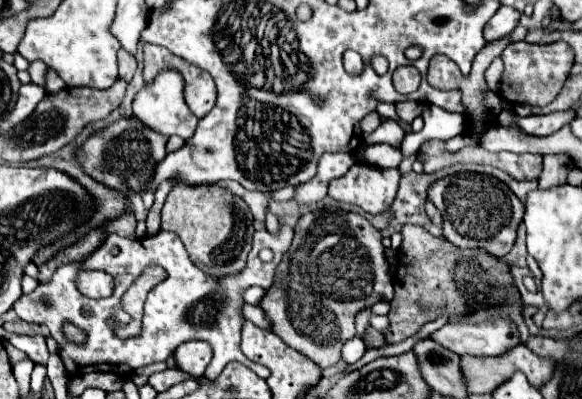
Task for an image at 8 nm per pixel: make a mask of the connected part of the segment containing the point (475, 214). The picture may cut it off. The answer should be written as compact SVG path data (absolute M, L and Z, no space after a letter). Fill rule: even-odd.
M460 171L430 185L428 197L440 209L444 237L462 249L484 249L494 257L504 257L516 243L516 231L522 223L524 205L510 187L492 175Z

